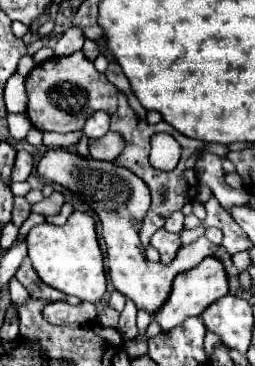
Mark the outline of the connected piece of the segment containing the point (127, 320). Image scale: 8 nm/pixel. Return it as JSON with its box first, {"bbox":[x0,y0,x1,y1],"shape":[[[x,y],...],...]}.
{"bbox":[118,302,138,340],"shape":[[[126,302],[126,308],[124,308],[122,316],[120,316],[118,332],[126,340],[132,340],[138,334],[138,328],[136,328],[136,306],[132,306],[132,302]]]}

